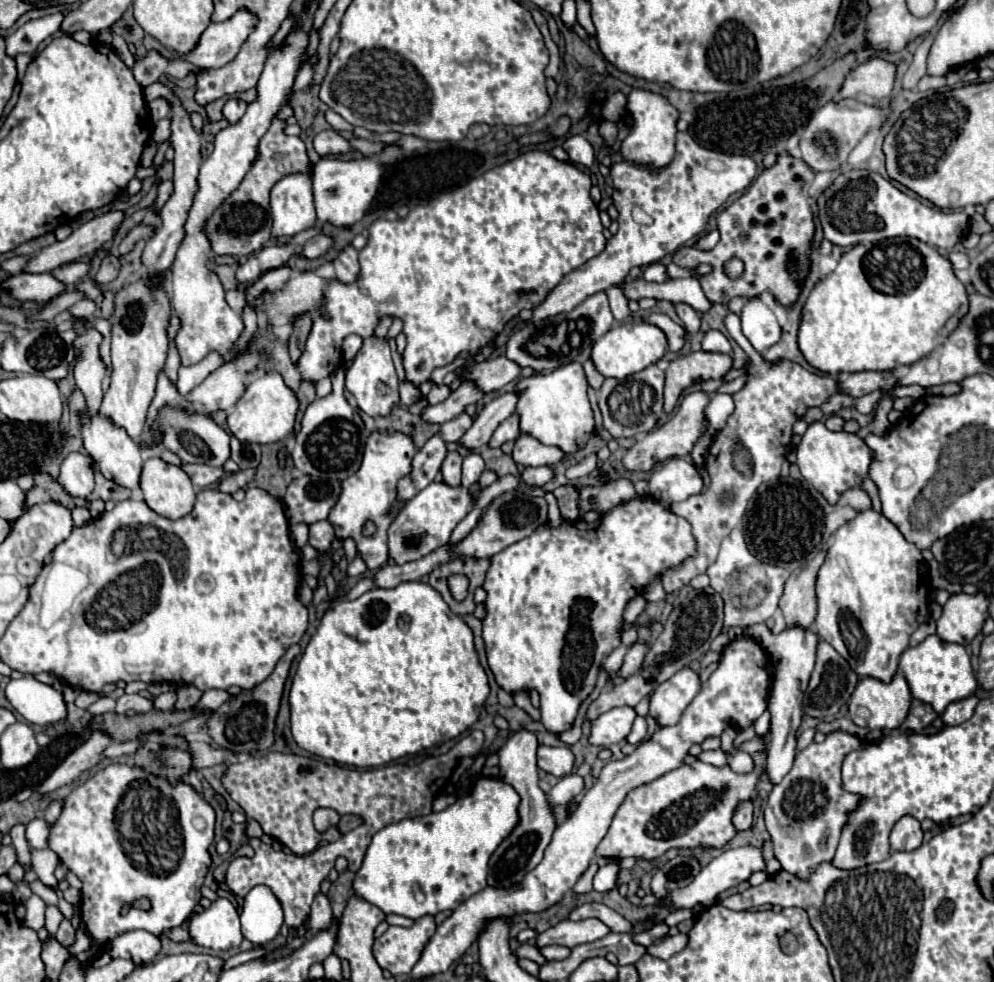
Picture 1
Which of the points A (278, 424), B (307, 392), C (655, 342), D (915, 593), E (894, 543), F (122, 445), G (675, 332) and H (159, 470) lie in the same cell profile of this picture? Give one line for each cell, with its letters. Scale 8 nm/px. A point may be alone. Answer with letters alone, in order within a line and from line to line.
A
B
C
D E
F
G
H

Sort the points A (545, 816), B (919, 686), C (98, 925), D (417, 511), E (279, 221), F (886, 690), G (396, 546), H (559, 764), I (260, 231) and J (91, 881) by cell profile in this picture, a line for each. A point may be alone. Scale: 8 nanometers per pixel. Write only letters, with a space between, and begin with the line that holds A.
A
B
C J
D G
E
F
H
I

